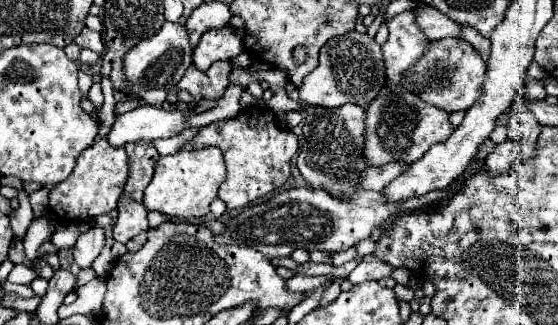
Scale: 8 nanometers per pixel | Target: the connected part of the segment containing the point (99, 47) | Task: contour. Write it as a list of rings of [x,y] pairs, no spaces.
[[[84,29],[76,39],[74,43],[78,43],[80,47],[86,47],[86,49],[92,49],[96,53],[102,53],[104,51],[104,45],[102,45],[102,35],[98,31],[92,31],[92,29]]]

